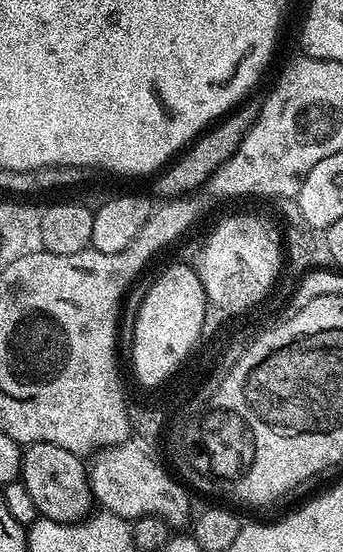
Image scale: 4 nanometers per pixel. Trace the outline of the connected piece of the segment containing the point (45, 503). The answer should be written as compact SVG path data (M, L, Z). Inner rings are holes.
M37 441L33 445L24 446L21 455L21 480L25 482L27 491L31 491L31 499L35 499L35 507L41 517L76 523L90 512L89 474L86 462L81 461L84 460L78 454L63 447L55 447L55 443Z

